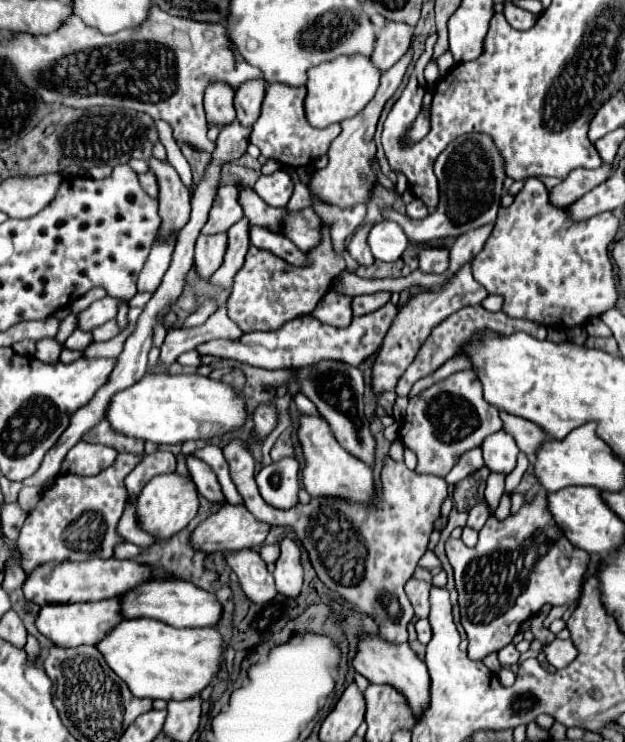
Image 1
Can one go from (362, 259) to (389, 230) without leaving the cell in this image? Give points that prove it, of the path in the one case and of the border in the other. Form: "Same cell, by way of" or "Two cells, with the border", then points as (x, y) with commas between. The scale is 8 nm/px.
Two cells, with the border (374, 224), (374, 227), (369, 231), (367, 237), (367, 245), (369, 246), (369, 249), (371, 250), (371, 253), (373, 254), (373, 257), (376, 260)

